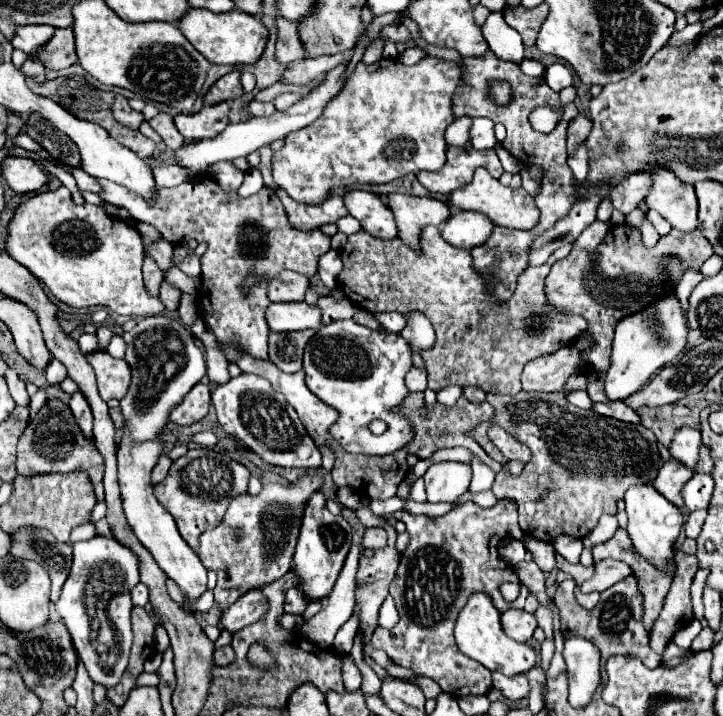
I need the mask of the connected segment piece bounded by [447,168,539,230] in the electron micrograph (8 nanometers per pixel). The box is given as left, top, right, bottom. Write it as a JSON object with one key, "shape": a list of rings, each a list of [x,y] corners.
{"shape":[[[477,168],[473,174],[473,180],[465,184],[463,188],[457,188],[449,194],[449,206],[461,208],[461,210],[475,210],[485,214],[491,222],[507,228],[533,228],[539,220],[539,208],[535,206],[535,200],[523,190],[523,188],[509,188],[503,186],[499,180],[495,180],[485,168]]]}

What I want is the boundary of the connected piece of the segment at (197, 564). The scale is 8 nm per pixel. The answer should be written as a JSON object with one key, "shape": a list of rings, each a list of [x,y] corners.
{"shape":[[[123,424],[123,438],[117,450],[119,458],[119,486],[121,486],[121,496],[123,496],[123,510],[127,516],[127,522],[131,524],[133,532],[139,536],[141,544],[153,554],[155,562],[159,568],[175,580],[179,590],[185,594],[183,600],[183,610],[191,616],[195,612],[191,606],[199,600],[199,596],[207,590],[207,568],[203,568],[203,562],[199,556],[187,546],[187,542],[181,538],[177,532],[175,520],[169,516],[167,510],[163,510],[157,504],[157,498],[153,496],[153,484],[151,484],[151,470],[157,464],[161,452],[163,452],[163,440],[147,440],[145,444],[133,444],[131,432],[127,432],[127,424]]]}

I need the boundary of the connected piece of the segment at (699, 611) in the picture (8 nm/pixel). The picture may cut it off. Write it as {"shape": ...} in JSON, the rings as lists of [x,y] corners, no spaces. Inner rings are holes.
{"shape":[[[697,570],[691,586],[691,598],[693,598],[693,608],[695,608],[695,618],[703,620],[703,588],[707,580],[707,570]]]}

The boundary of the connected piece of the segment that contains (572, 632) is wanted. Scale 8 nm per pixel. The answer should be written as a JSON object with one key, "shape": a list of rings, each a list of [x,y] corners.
{"shape":[[[627,576],[625,580],[613,584],[601,594],[601,600],[595,608],[583,608],[573,596],[573,578],[567,578],[559,584],[555,598],[555,606],[559,608],[561,618],[561,634],[565,640],[571,636],[583,636],[591,640],[597,648],[601,648],[601,664],[615,654],[637,654],[643,664],[650,669],[661,664],[661,656],[649,648],[649,634],[643,628],[643,598],[639,592],[639,582],[635,576]]]}

